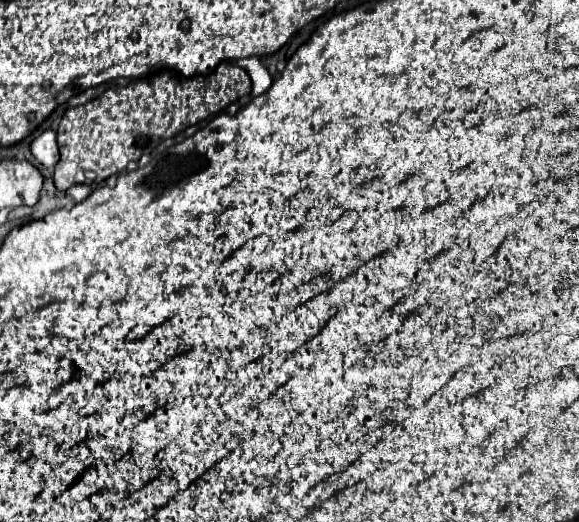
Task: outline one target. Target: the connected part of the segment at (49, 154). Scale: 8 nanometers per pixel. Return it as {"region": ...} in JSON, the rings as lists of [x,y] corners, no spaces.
{"region":[[[44,130],[40,136],[36,136],[30,144],[30,152],[34,154],[34,158],[46,166],[50,172],[54,170],[60,154],[58,154],[58,144],[56,144],[56,132],[54,130]]]}

